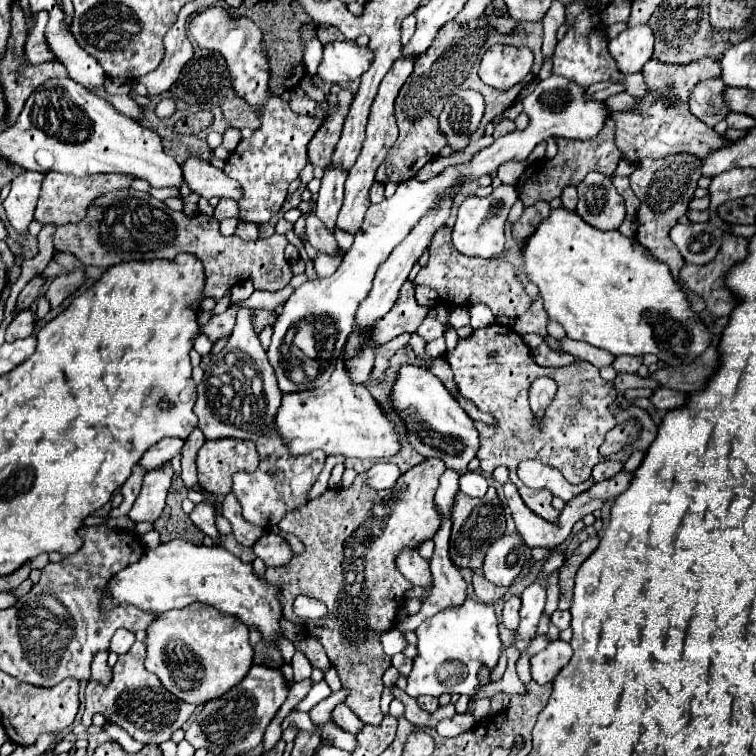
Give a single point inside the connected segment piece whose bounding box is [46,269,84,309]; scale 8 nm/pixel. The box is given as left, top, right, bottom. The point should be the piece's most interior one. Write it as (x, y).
(61, 287)

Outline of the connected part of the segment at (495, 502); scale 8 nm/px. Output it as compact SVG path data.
M490 487L488 493L482 499L472 499L468 495L462 495L462 491L456 495L454 509L452 509L452 537L450 537L450 557L454 565L468 567L468 569L480 569L482 559L486 557L486 551L494 539L500 539L506 531L506 519L502 503L496 495L496 489Z

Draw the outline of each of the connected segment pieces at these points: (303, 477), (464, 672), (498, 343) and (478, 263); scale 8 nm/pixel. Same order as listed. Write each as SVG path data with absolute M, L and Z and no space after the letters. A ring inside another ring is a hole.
M240 307L226 347L210 359L204 371L204 379L198 385L194 413L200 419L198 425L206 439L240 437L252 439L256 443L260 465L254 473L236 473L232 477L232 493L242 505L242 515L250 523L264 529L278 525L288 511L300 507L306 501L308 489L316 483L326 461L322 451L300 457L288 455L286 447L274 431L274 415L280 407L280 399L282 391L278 389L274 369L266 359L266 351L258 339L258 333L254 331L254 311L250 307Z
M466 599L462 605L442 609L434 617L426 619L416 629L416 635L418 655L414 657L406 687L406 693L410 697L440 697L442 693L460 693L472 697L478 687L478 667L494 667L504 647L498 635L498 617L494 613L494 607L472 599Z
M492 323L488 327L474 329L472 335L458 339L456 349L446 351L444 359L454 371L454 381L458 385L460 395L474 401L480 411L490 413L496 419L494 427L486 423L476 423L476 429L480 433L480 449L478 449L480 469L484 473L492 473L494 467L506 465L510 471L510 481L518 487L524 503L546 521L558 519L558 511L552 511L550 507L550 491L536 491L526 485L520 485L520 479L516 475L520 461L536 459L544 465L552 465L558 471L562 471L570 483L582 483L590 477L592 467L602 461L598 447L602 445L604 435L618 423L630 417L636 417L642 423L642 433L640 433L640 439L624 448L622 453L612 457L616 461L624 463L628 461L633 451L646 451L652 439L656 437L658 427L646 409L628 407L626 411L620 411L620 413L608 411L608 405L616 399L616 391L612 383L600 377L594 365L582 359L576 359L568 367L558 367L558 369L540 367L538 363L534 363L530 355L530 347L522 341L522 337L506 325ZM494 349L498 355L496 359L490 359L488 353ZM540 375L548 375L556 379L558 391L550 407L544 411L542 421L536 423L536 417L528 405L526 391L528 391L528 385Z
M442 225L428 247L430 259L428 265L420 269L420 273L414 277L414 285L428 285L438 293L440 301L448 299L450 307L474 307L478 303L484 303L492 309L494 315L506 315L506 317L520 317L530 309L530 297L526 295L520 279L514 273L514 267L502 259L476 259L466 257L456 251L450 239L450 227Z

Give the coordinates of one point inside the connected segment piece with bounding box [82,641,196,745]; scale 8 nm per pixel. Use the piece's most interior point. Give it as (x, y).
(136, 700)

